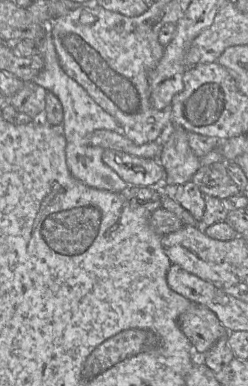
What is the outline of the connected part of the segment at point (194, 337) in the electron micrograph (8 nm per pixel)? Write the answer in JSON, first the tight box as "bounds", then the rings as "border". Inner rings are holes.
{"bounds":[178,302,230,356],"border":[[[195,302],[180,315],[178,324],[197,356],[204,355],[222,336],[230,333],[213,311]]]}

